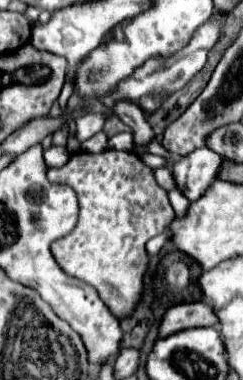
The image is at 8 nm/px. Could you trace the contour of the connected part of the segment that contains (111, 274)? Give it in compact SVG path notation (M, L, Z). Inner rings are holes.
M104 150L104 152L98 152L98 154L76 152L76 154L70 156L66 166L50 168L48 178L54 184L70 186L76 192L78 206L80 206L76 228L68 236L56 240L50 246L50 252L52 252L54 260L58 262L58 266L66 274L94 286L100 300L108 306L108 310L116 318L122 318L122 316L130 314L136 300L140 298L142 278L144 278L146 264L148 264L148 254L146 254L144 246L152 236L162 234L168 228L170 220L174 218L174 210L168 202L166 190L156 184L152 168L148 168L140 160L138 154L118 152L118 150Z

